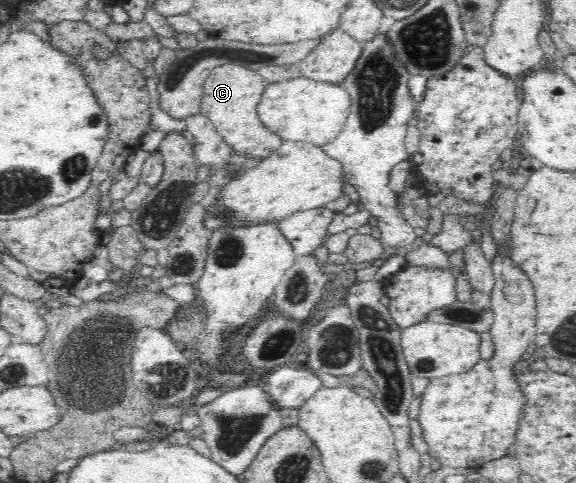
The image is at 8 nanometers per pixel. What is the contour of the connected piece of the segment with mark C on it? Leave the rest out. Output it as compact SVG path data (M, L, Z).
M232 62L214 66L201 84L199 112L213 122L216 130L234 147L236 153L250 158L267 157L280 146L280 138L276 138L276 134L270 134L270 130L264 130L265 126L256 116L260 90L264 90L264 84L264 78L258 75L258 71Z

